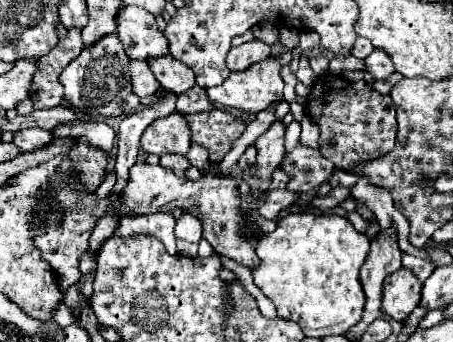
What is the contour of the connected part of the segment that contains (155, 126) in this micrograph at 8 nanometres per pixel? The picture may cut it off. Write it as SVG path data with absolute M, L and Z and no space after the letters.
M180 112L154 120L142 134L140 146L146 154L186 154L190 148L190 128Z

